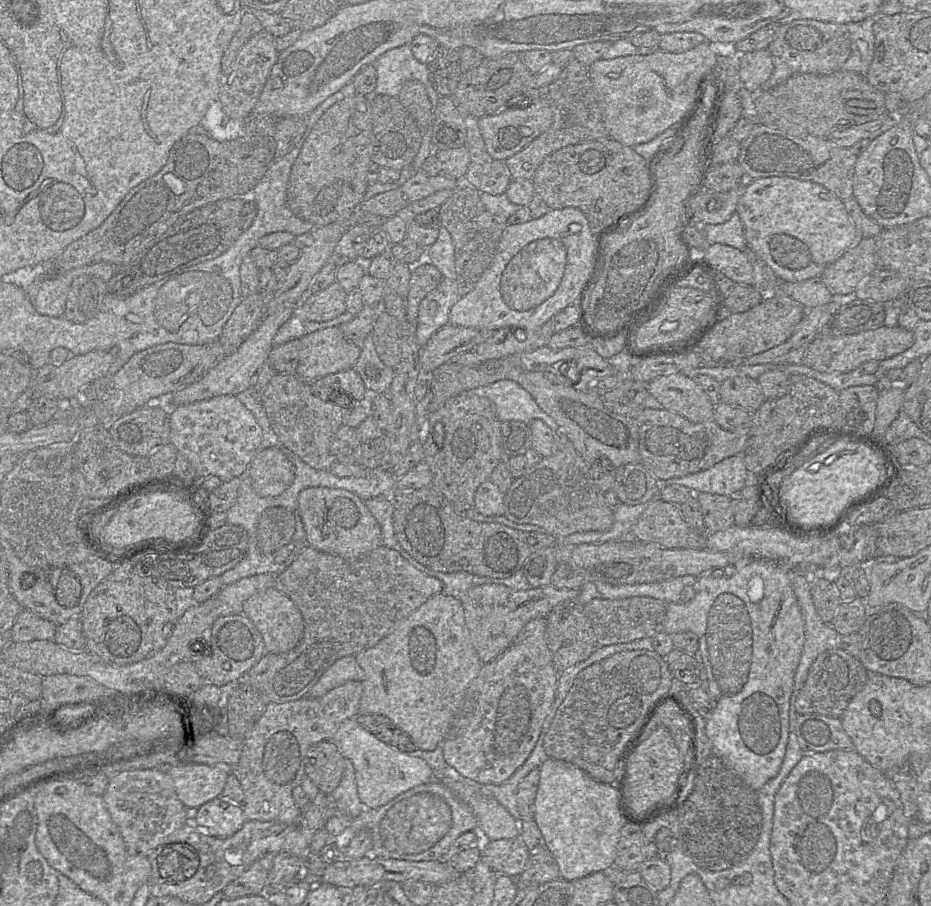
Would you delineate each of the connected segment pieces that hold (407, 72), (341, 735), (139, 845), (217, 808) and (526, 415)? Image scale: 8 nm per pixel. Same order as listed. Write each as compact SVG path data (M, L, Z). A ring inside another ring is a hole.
M410 44L392 48L372 63L377 70L376 87L370 94L397 97L403 84L417 80L424 85L432 104L432 122L439 95L428 78L427 64L419 62L413 55Z
M356 717L344 720L332 741L343 757L353 763L358 795L366 808L379 808L415 786L434 781L434 772L423 758L382 742L364 729Z
M159 770L121 772L109 779L102 798L131 854L147 855L186 823L187 808L178 799L171 778Z
M220 796L197 808L194 821L207 835L226 838L240 830L246 818L241 807Z
M499 380L487 386L477 387L473 391L492 402L500 422L517 420L529 423L533 419L540 419L553 431L560 429L555 420L515 381Z

